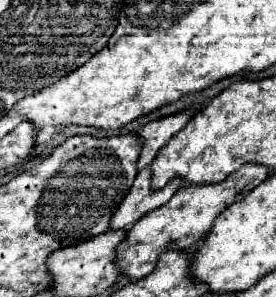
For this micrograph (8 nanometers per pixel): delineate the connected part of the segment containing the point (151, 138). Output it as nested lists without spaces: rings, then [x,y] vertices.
[[[186,110],[186,112],[180,112],[180,114],[174,114],[174,116],[166,116],[166,118],[160,118],[160,120],[152,120],[148,122],[142,130],[140,130],[140,140],[142,140],[142,150],[140,150],[140,156],[138,156],[138,170],[142,170],[144,166],[148,166],[158,150],[178,132],[186,126],[186,122],[190,120],[192,116],[192,110]]]

